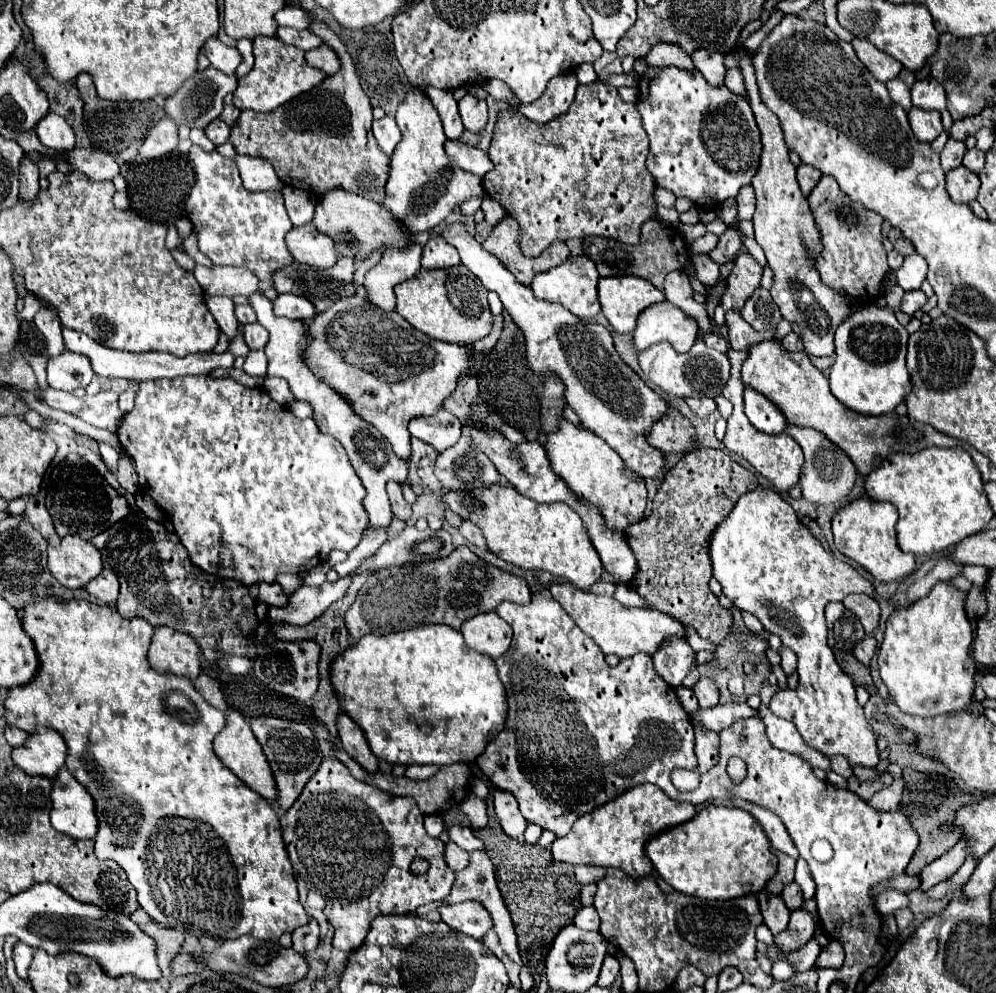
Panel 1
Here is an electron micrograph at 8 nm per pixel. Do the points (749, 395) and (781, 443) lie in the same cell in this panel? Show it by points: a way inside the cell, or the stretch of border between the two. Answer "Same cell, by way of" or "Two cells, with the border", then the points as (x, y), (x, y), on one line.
Two cells, with the border (745, 388), (743, 393), (744, 414), (746, 414), (750, 424), (756, 430), (767, 435), (781, 434), (785, 431)

